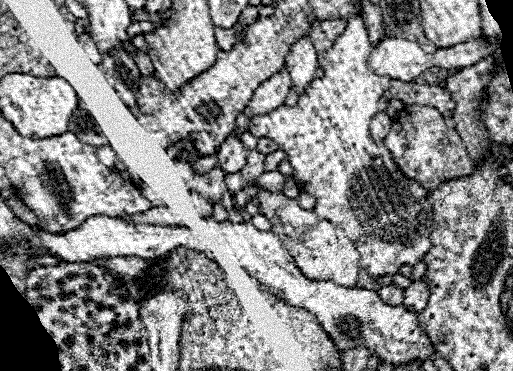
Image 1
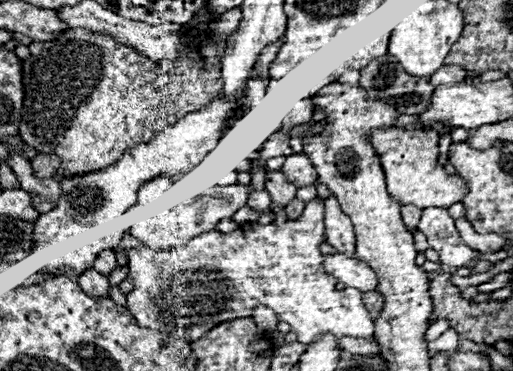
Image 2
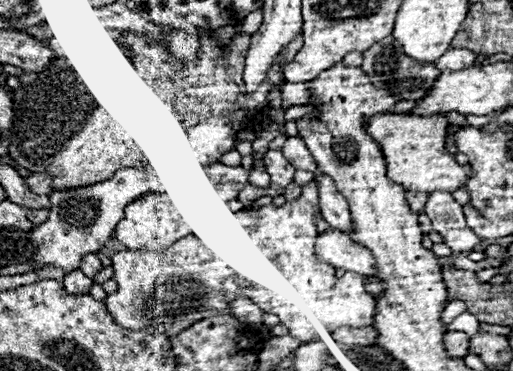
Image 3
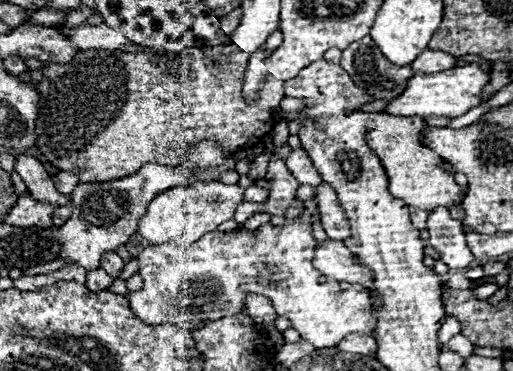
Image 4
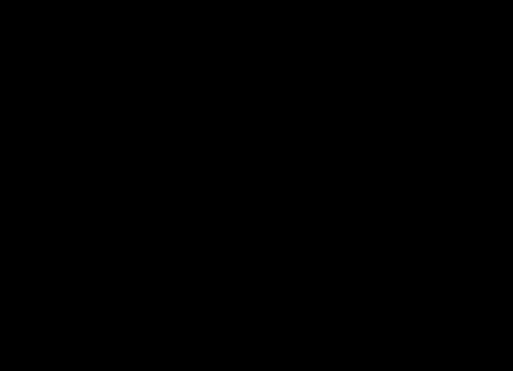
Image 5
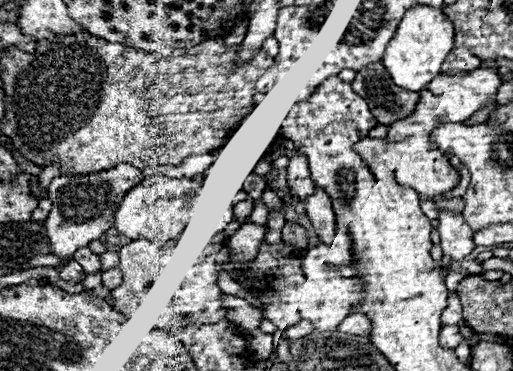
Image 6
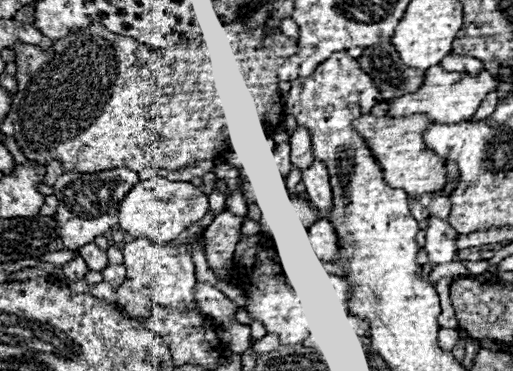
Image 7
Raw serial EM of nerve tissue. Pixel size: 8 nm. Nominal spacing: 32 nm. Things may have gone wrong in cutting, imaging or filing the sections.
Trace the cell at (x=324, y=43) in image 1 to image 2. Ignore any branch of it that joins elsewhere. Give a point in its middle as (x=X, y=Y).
(x=372, y=300)

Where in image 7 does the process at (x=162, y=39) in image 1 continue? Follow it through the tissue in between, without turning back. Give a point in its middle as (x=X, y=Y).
(x=397, y=142)

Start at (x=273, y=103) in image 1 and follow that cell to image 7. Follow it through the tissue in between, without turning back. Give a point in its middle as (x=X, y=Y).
(x=316, y=179)

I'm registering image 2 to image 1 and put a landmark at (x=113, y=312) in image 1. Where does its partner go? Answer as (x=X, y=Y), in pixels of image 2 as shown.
(x=187, y=0)

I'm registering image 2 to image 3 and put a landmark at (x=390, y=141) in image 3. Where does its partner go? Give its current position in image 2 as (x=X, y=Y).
(x=387, y=154)

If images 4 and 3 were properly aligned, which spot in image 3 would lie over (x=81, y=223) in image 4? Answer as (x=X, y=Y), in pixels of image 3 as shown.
(x=59, y=223)

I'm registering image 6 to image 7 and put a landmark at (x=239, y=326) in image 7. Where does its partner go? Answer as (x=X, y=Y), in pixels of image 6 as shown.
(x=262, y=331)

